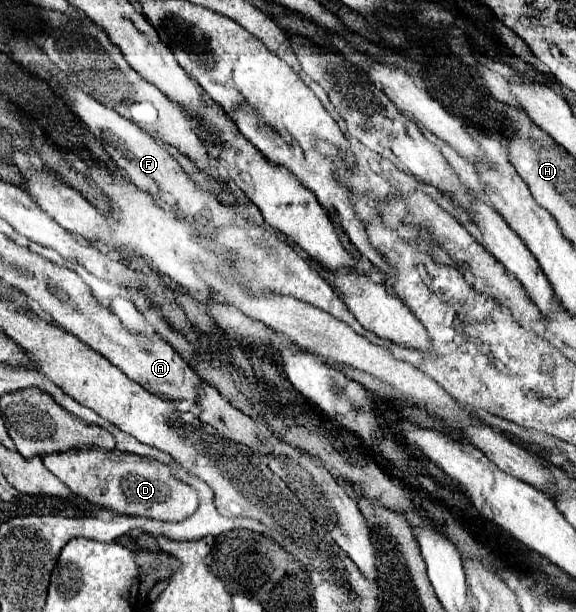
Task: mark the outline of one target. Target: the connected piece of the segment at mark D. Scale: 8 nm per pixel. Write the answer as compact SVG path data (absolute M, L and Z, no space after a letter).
M89 447L49 453L43 457L43 465L75 495L117 513L143 515L159 521L183 521L199 507L199 493L191 485L179 481L169 465L159 463L153 457Z

